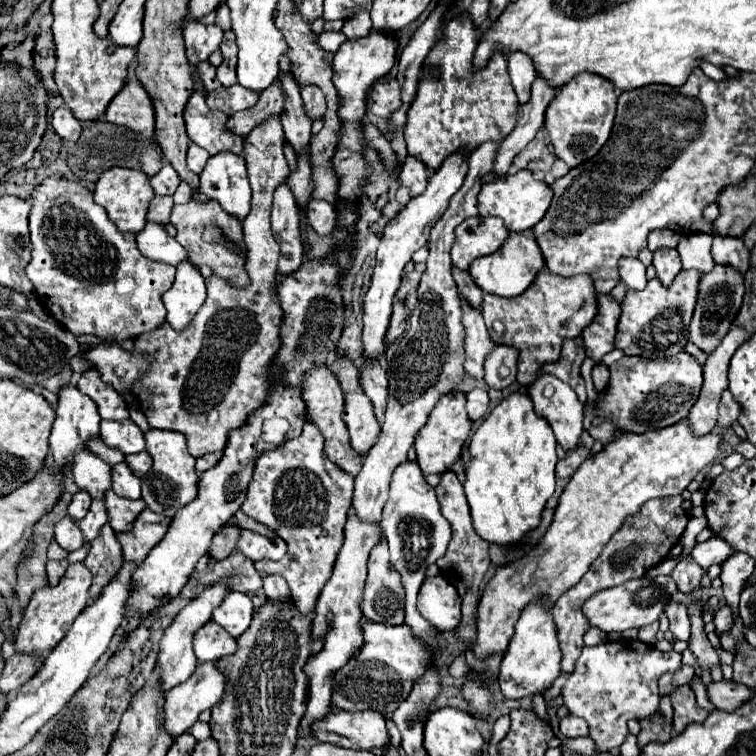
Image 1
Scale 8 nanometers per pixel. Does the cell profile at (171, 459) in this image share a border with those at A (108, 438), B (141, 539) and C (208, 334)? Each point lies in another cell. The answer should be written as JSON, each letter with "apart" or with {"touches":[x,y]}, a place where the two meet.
{"A":{"touches":[145,441]},"B":{"touches":[158,513]},"C":{"touches":[182,434]}}

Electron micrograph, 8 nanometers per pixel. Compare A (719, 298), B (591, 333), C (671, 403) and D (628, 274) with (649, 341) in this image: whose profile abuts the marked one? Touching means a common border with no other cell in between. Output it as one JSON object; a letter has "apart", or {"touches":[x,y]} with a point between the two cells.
{"A":{"touches":[694,307]},"B":{"touches":[616,325]},"C":{"touches":[654,357]},"D":{"touches":[639,289]}}

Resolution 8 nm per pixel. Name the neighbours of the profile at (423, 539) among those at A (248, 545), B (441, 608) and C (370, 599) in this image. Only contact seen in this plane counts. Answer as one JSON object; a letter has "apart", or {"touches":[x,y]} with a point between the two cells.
{"A":"apart","B":{"touches":[421,614]},"C":{"touches":[399,573]}}

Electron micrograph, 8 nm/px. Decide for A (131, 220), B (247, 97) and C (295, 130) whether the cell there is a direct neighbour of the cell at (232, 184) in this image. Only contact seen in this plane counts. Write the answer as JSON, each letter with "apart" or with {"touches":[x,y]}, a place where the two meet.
{"A":"apart","B":"apart","C":"apart"}

